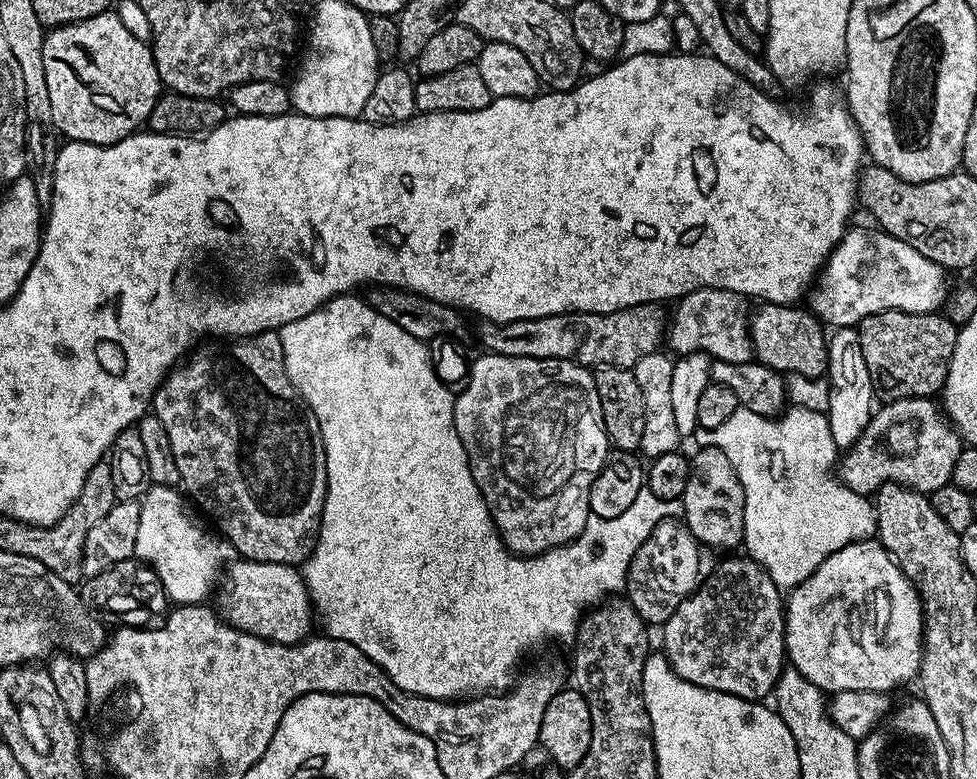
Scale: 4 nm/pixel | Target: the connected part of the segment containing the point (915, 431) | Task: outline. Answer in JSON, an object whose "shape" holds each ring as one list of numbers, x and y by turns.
{"shape":[[911,396,901,400,890,400,881,403,873,411,866,430,862,430,856,443,839,457,838,479,850,490,867,497,875,494,884,484,901,484,907,488,914,488,917,492,931,494,939,487,952,483,954,464,958,462,961,447,960,433,952,427,951,420,935,399]]}

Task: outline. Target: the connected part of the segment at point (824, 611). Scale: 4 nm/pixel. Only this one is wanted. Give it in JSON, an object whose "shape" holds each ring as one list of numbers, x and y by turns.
{"shape":[[869,538,859,540,853,544,847,544,842,550,830,554,806,582,802,582,797,588,791,589,786,596,784,609,784,651,786,660,791,667,798,670,798,674,806,677,814,686,818,686,825,694,835,694,846,690,870,690,871,692,891,693,891,688,904,684,907,680,915,681,920,670,920,659,924,653,924,612,920,609,920,593,916,585,904,575,904,572,893,560,892,556,881,546,879,539]]}

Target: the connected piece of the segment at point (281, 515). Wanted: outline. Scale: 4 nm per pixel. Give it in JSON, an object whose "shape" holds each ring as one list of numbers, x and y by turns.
{"shape":[[276,330,260,332,257,336,236,338,231,342,208,342,200,347,197,347,187,359,177,364,164,377,150,405,151,411,160,419,162,426,166,426,166,434,170,434,170,446,174,446,174,462,178,462,178,474,183,491,190,497,191,503,215,525,220,535,230,541,233,549,243,559,293,566,303,565,316,548,316,540,320,537,320,519,328,485,326,478,328,463,324,453,324,439,320,433,320,425,314,418,312,408,300,397,300,391,290,382,286,374,280,333]]}

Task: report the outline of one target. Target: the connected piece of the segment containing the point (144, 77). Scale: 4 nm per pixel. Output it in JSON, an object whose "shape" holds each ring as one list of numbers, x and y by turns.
{"shape":[[112,10,79,20,76,24,62,24,51,29,44,37,42,70,46,70,50,110,54,110,57,133,84,144,117,144,133,135,147,121,150,110,154,110,162,95,160,75,151,47,134,38]]}

